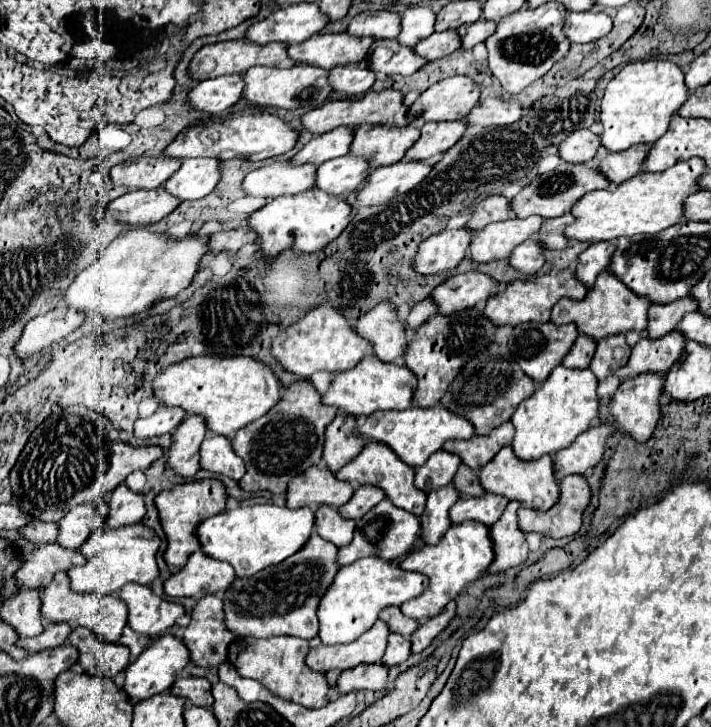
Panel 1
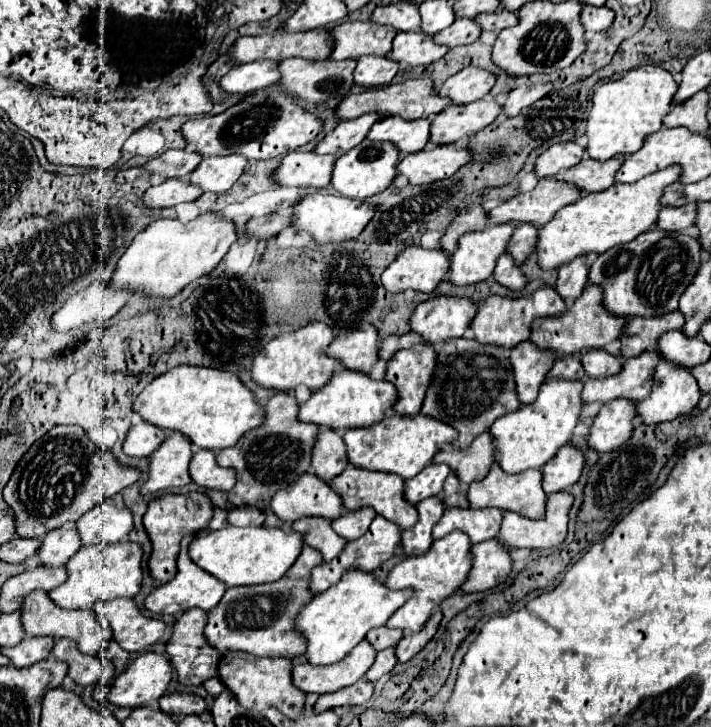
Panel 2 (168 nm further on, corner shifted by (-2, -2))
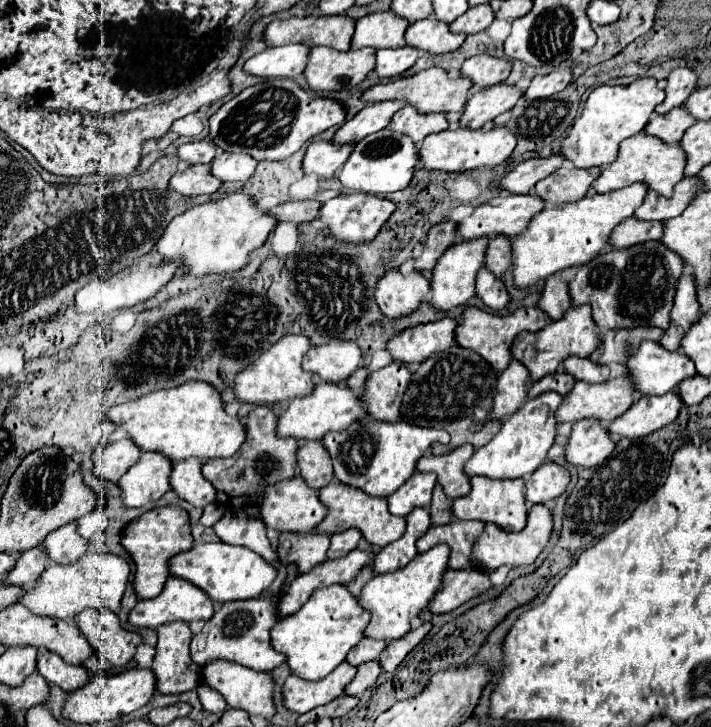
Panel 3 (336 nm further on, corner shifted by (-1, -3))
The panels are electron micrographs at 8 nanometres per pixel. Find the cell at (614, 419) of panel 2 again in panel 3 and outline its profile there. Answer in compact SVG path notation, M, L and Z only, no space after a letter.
M579 420L573 424L565 446L565 460L577 468L595 468L613 452L615 444L601 424L595 420Z

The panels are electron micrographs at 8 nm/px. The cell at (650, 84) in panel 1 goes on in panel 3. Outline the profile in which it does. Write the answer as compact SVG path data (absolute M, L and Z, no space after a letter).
M637 78L629 86L599 86L591 92L583 106L581 118L575 120L569 134L563 138L559 154L575 164L575 168L601 168L615 160L621 140L643 132L657 104L661 104L665 92L653 78Z

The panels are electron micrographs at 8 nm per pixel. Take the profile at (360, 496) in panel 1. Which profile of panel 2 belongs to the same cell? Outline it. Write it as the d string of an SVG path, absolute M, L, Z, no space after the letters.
M362 507L360 511L344 511L342 517L332 521L332 527L338 535L352 541L352 539L362 537L368 531L374 517L376 513L372 511L372 507Z

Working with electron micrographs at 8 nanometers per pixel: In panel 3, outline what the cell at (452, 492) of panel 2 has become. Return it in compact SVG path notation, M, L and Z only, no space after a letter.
M439 484L433 488L429 516L431 516L431 526L443 526L443 524L449 524L451 520L451 500L445 496Z

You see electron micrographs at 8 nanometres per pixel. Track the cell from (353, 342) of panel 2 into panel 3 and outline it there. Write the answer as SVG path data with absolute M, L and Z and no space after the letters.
M331 340L323 346L313 346L303 358L303 368L313 372L323 382L345 382L361 366L361 350L353 340Z

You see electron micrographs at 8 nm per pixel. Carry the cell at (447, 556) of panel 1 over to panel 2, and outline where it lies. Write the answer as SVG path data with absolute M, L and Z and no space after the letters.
M452 531L448 537L434 541L428 553L400 561L394 569L390 569L386 585L390 589L414 587L414 595L388 619L386 625L402 629L406 633L420 631L424 623L432 617L432 611L438 609L440 603L448 599L456 589L460 589L470 569L472 569L472 545L468 543L468 535L464 535L464 531Z

